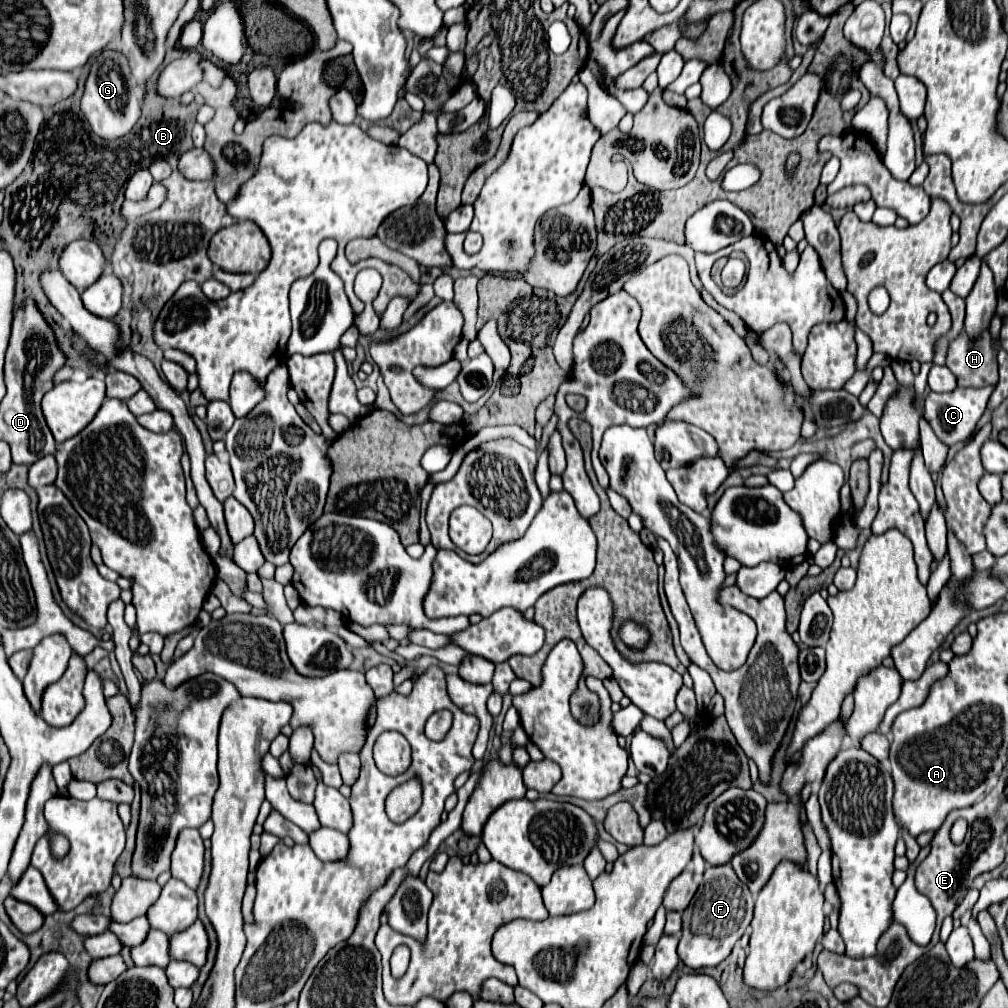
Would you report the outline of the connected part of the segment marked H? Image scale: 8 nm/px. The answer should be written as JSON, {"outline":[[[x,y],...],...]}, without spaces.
{"outline":[[[988,329],[974,339],[962,331],[948,345],[946,367],[956,375],[960,387],[994,387],[998,383],[998,351],[1000,339],[992,339]]]}

